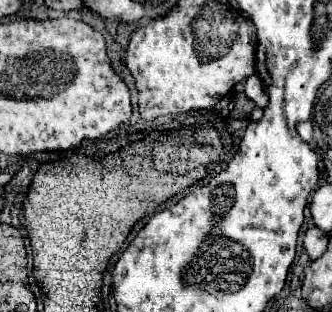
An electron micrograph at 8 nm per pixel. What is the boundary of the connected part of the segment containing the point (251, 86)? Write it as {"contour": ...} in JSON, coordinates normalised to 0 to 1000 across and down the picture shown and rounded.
{"contour":[[[759,240],[741,253],[741,285],[735,285],[741,311],[759,317],[783,349],[801,349],[807,343],[807,298],[783,260],[777,240]]]}

